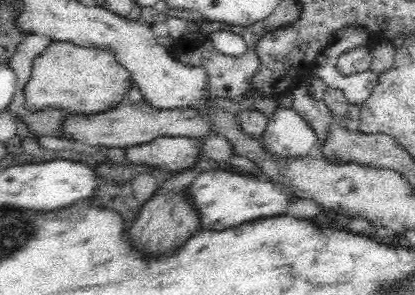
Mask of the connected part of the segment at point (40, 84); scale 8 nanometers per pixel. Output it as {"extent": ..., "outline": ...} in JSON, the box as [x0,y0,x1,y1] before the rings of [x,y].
{"extent":[24,41,131,113],"outline":[[[54,41],[33,59],[29,81],[24,85],[24,110],[62,109],[82,113],[102,113],[127,100],[131,74],[101,48],[86,48],[69,42]]]}

